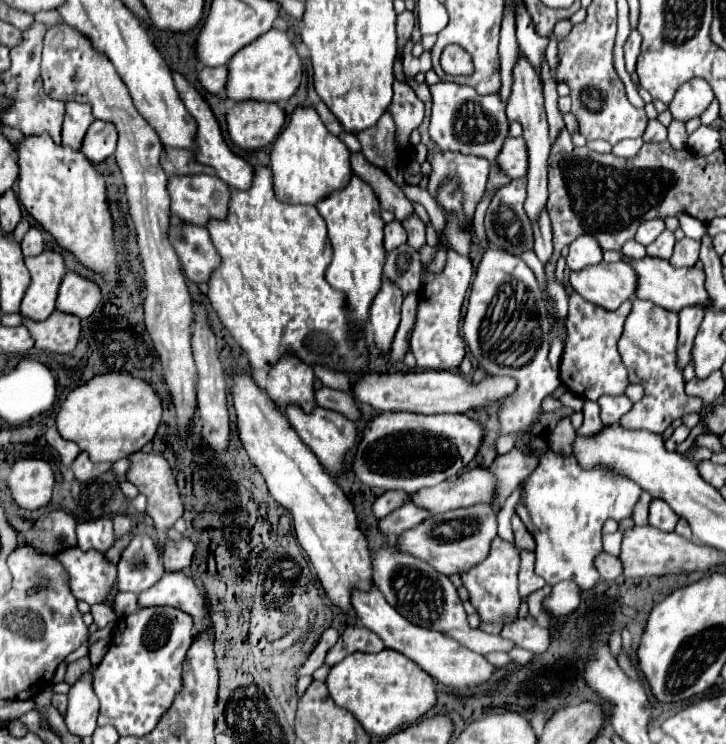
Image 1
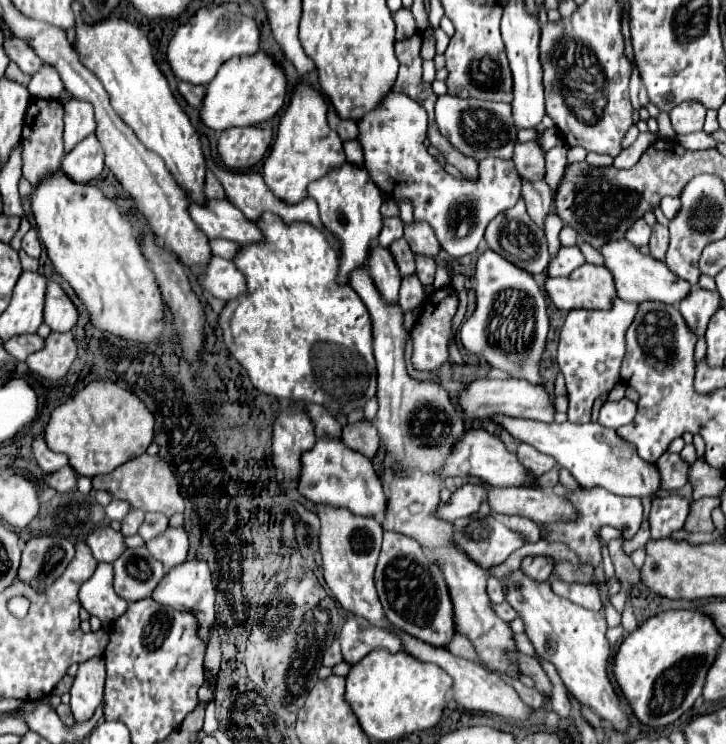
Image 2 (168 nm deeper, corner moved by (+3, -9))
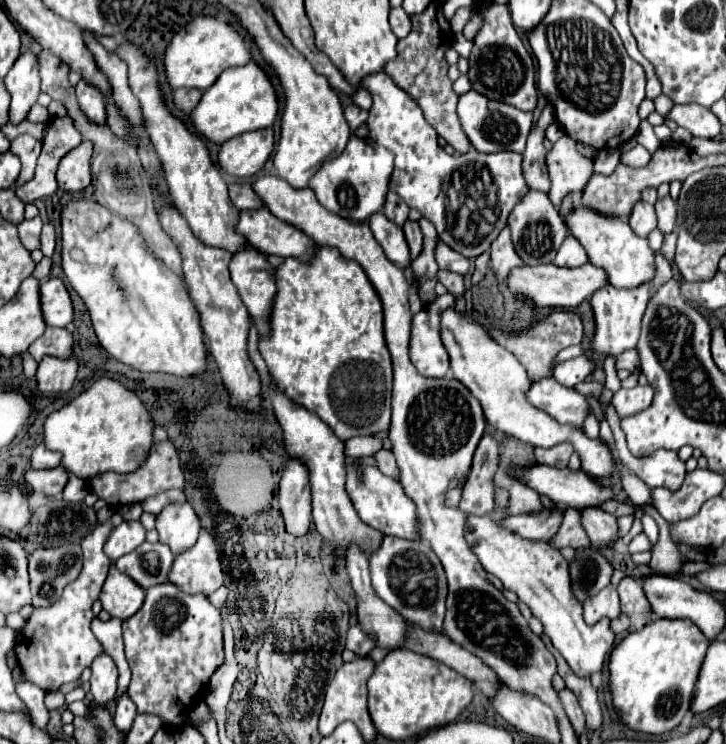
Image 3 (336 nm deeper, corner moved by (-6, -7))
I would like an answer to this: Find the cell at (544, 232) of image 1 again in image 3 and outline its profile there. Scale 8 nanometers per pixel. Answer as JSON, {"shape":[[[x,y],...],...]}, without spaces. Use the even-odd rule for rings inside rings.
{"shape":[[[550,106],[550,108],[542,110],[536,128],[528,136],[526,152],[522,154],[524,156],[522,170],[524,170],[524,180],[526,180],[528,188],[540,190],[540,192],[546,192],[546,194],[550,190],[550,178],[548,178],[548,172],[546,172],[546,160],[544,160],[546,148],[542,146],[542,138],[544,138],[546,126],[552,124],[552,122],[554,122],[554,110]]]}

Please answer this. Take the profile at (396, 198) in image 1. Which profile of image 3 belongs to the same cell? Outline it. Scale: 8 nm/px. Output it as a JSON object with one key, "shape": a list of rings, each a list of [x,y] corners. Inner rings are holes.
{"shape":[[[442,240],[436,242],[434,256],[436,256],[436,262],[438,262],[440,268],[446,268],[446,270],[452,270],[452,272],[458,272],[458,274],[466,274],[468,268],[470,268],[468,258],[464,258],[462,254],[448,248]]]}

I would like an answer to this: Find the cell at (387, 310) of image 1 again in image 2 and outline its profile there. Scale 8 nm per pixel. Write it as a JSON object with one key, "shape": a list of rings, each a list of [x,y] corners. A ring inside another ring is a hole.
{"shape":[[[373,244],[373,250],[369,250],[369,274],[375,280],[375,286],[383,294],[387,302],[397,302],[401,274],[397,270],[397,262],[393,254],[389,254],[389,248]]]}

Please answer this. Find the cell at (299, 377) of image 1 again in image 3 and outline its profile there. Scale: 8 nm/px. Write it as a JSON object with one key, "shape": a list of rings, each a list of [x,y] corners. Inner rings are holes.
{"shape":[[[290,456],[286,462],[278,498],[286,532],[292,536],[304,536],[312,524],[312,492],[310,472],[302,460]]]}

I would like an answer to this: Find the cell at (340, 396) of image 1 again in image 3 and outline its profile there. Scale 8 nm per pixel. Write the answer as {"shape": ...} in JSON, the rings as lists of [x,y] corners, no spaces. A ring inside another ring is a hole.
{"shape":[[[382,448],[382,450],[378,450],[378,452],[374,454],[374,458],[376,458],[376,462],[378,462],[378,470],[380,470],[380,472],[384,472],[386,476],[392,476],[392,478],[398,480],[396,460],[394,460],[394,454],[392,454],[390,450]]]}

